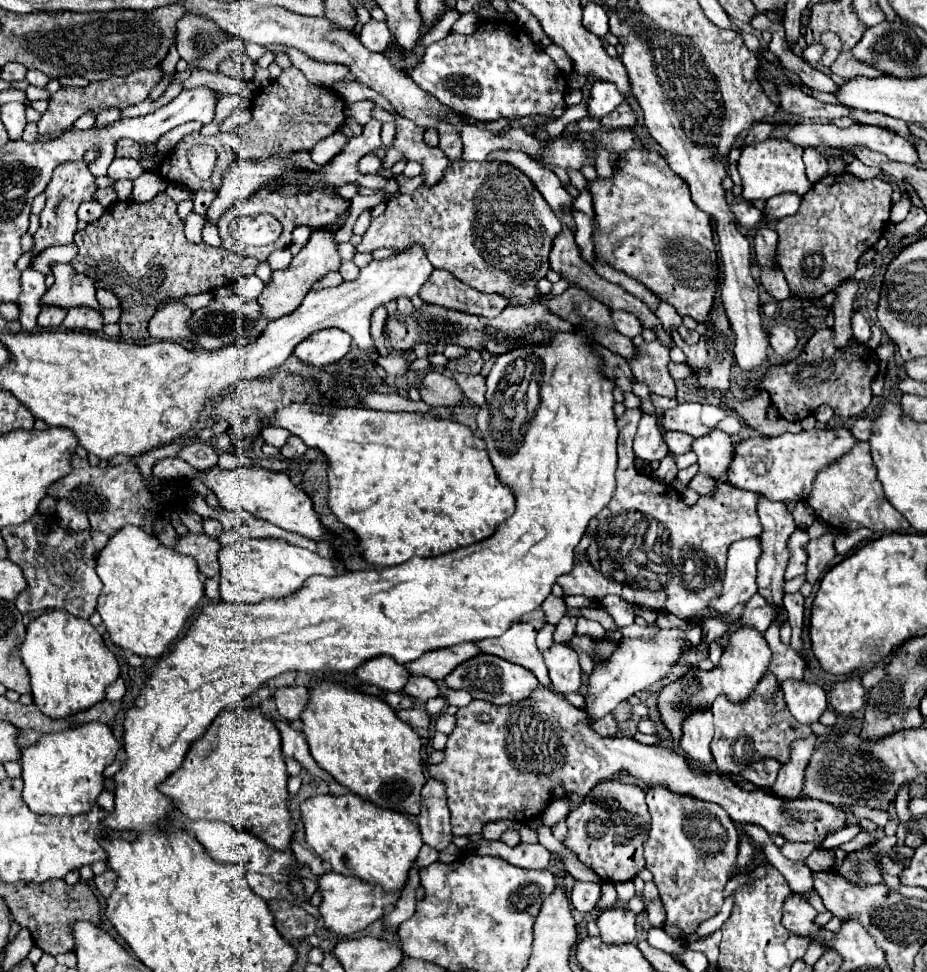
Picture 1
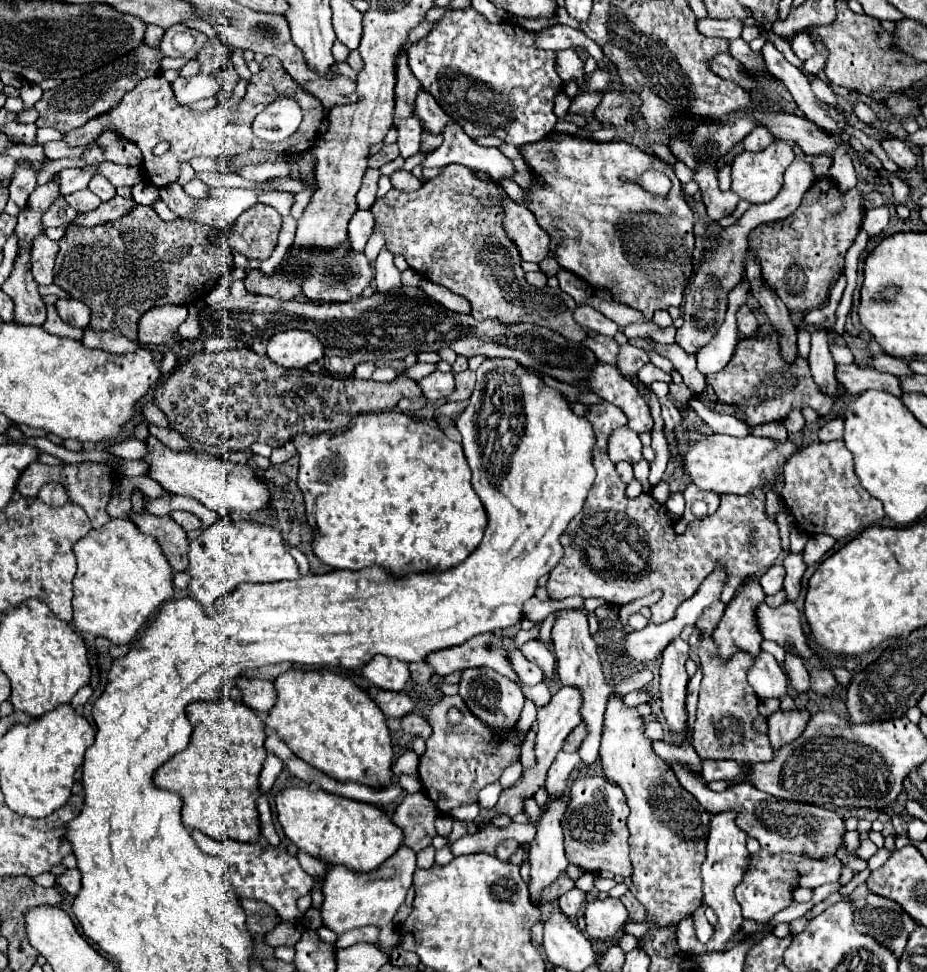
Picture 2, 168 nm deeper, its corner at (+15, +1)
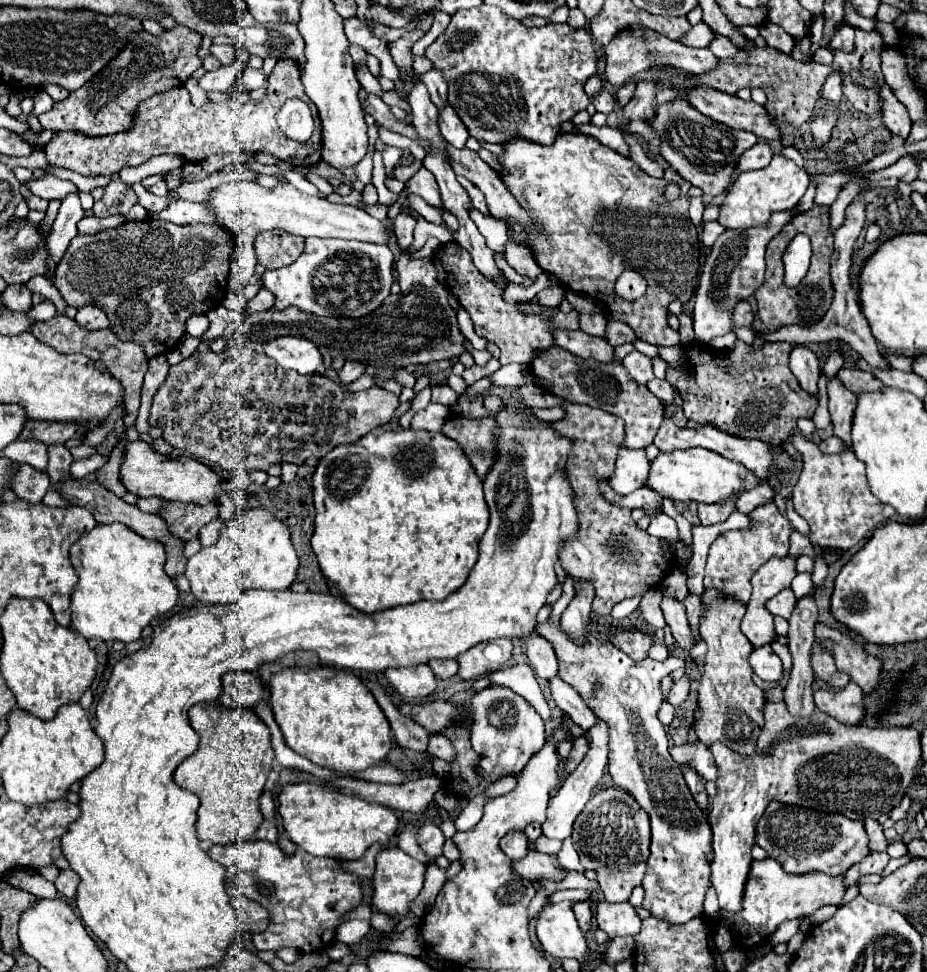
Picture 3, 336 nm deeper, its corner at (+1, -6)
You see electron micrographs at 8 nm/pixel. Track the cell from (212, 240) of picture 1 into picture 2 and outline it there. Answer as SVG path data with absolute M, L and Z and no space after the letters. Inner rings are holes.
M193 179L193 181L189 181L185 187L183 187L191 197L195 197L195 199L201 199L207 191L209 191L209 187L205 185L205 183L201 183L201 181L197 181L197 179Z

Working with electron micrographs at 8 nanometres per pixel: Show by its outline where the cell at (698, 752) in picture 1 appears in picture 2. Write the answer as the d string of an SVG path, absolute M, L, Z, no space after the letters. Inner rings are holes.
M681 637L673 639L669 647L663 651L663 663L659 671L659 687L661 687L661 703L663 715L667 719L669 731L679 737L685 735L687 713L685 713L685 691L687 691L687 673L685 659L689 657L689 645Z

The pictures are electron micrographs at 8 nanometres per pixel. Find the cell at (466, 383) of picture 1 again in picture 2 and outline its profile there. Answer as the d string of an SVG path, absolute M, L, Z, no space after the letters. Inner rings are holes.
M435 371L431 375L427 375L425 379L417 381L417 385L421 387L423 395L429 401L443 401L445 397L449 397L455 389L455 381L453 381L453 373L441 373Z

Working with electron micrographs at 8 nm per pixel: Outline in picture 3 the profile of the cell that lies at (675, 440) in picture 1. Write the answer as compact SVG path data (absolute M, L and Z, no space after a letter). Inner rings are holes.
M653 378L653 380L647 384L647 388L649 388L659 400L665 400L667 404L671 404L671 402L675 400L675 390L673 390L673 386L671 386L667 380L657 380L657 378Z

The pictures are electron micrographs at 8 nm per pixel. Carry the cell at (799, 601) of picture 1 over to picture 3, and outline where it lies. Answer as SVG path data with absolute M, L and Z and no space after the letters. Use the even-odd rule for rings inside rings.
M851 682L839 692L821 692L815 690L815 704L821 712L833 714L847 724L859 724L863 716L863 690L859 684Z

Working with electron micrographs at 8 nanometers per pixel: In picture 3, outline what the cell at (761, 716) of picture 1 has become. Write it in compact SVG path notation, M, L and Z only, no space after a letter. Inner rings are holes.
M705 590L701 594L701 602L709 606L705 614L701 614L699 628L701 638L705 638L709 650L705 656L703 678L699 684L701 718L695 728L697 736L705 746L721 742L741 756L753 756L759 732L765 722L763 720L765 692L753 682L753 670L749 664L753 646L739 630L745 606L731 598L723 598L723 594L715 594L715 590Z

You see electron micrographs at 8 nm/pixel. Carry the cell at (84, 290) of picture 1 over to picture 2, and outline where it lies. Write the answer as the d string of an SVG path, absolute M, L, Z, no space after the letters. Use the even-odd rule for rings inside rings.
M45 233L33 239L31 247L31 271L39 285L49 285L53 281L53 263L59 247L57 241L51 241Z

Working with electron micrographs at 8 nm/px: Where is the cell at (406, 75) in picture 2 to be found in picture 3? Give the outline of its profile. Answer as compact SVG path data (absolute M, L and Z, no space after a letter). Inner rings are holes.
M433 12L427 14L427 18L421 18L419 22L421 22L421 28L419 28L419 30L407 32L407 34L401 36L397 42L389 44L391 56L393 56L393 60L395 60L395 64L397 64L399 72L401 72L399 80L403 82L403 98L405 98L405 100L407 100L409 92L415 88L415 84L419 82L419 74L413 70L413 58L415 58L415 56L411 54L411 48L413 48L413 44L431 28ZM409 74L411 74L411 78L409 78Z

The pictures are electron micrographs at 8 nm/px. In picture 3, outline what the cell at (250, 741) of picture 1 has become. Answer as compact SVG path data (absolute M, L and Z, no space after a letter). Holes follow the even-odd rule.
M195 704L189 710L189 720L191 726L197 730L201 742L197 752L177 766L173 778L177 786L197 794L201 800L201 806L197 810L197 836L201 840L211 840L213 844L235 844L243 840L253 840L259 824L263 822L263 814L259 810L259 796L273 764L269 728L251 708L225 708L221 704Z

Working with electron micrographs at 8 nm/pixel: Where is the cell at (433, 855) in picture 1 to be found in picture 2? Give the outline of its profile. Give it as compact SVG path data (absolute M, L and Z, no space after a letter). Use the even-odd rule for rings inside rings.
M409 847L397 849L397 855L393 859L387 859L377 867L377 871L371 871L369 875L357 875L357 871L349 871L347 867L331 867L323 885L323 925L335 931L337 935L363 927L363 925L375 925L379 929L379 941L377 945L383 949L395 949L399 945L399 935L393 929L393 915L397 913L399 905L405 901L407 889L413 883L415 873L415 853L409 851Z

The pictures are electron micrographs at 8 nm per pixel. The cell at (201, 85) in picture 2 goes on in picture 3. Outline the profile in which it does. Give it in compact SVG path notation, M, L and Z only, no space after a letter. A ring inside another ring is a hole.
M235 60L231 66L221 66L215 72L207 72L201 80L199 86L205 92L227 92L233 84L233 80L243 72L243 62Z

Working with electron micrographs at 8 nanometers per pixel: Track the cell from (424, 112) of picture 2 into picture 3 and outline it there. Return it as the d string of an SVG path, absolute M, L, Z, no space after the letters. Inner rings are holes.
M429 70L421 76L421 80L431 94L431 102L437 110L443 110L447 106L447 82L443 82L443 76L437 70Z

